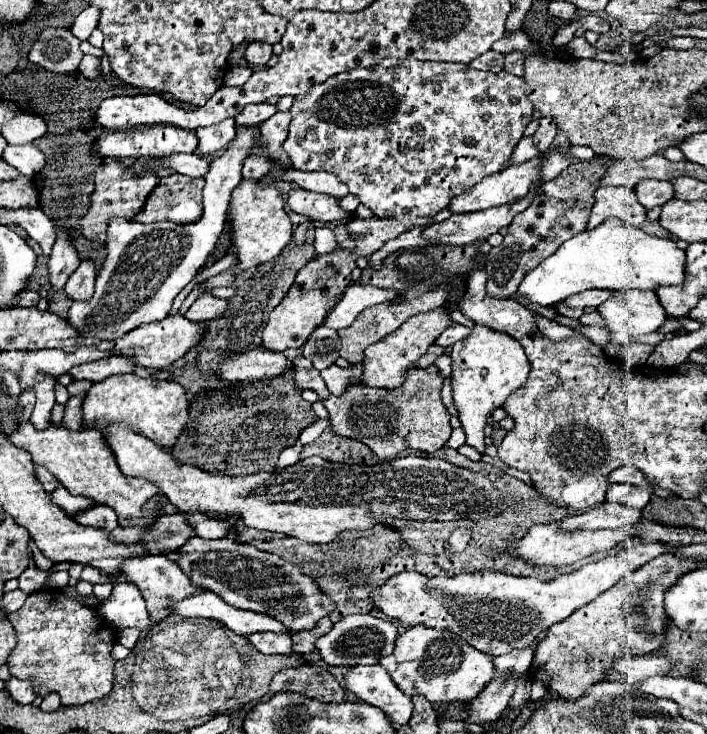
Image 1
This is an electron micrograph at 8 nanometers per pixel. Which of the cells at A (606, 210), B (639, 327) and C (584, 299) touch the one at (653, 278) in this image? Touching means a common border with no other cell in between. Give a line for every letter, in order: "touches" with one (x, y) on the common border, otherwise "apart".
A: touches (617, 218)
B: touches (635, 288)
C: touches (589, 289)

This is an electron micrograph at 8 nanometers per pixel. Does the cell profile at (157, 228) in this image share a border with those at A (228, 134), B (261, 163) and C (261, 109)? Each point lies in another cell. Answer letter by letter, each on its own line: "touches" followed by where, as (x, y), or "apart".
A: touches (234, 136)
B: touches (242, 164)
C: touches (246, 126)

